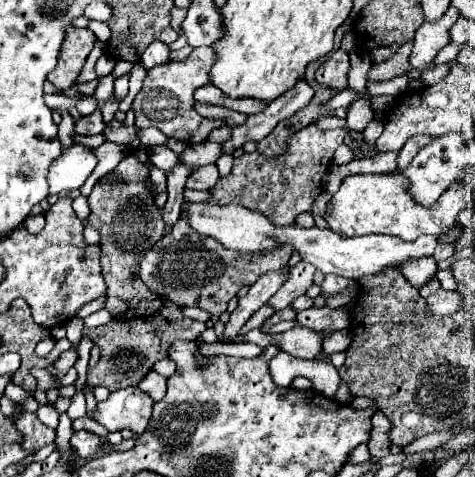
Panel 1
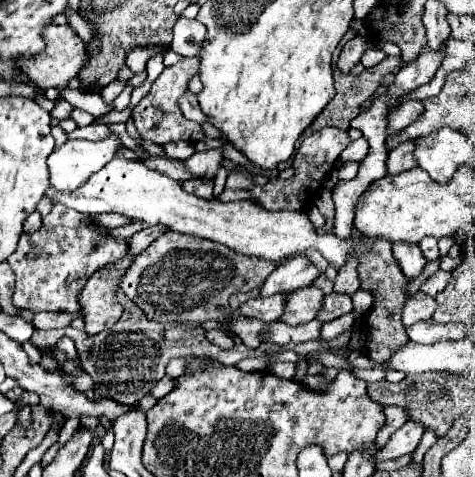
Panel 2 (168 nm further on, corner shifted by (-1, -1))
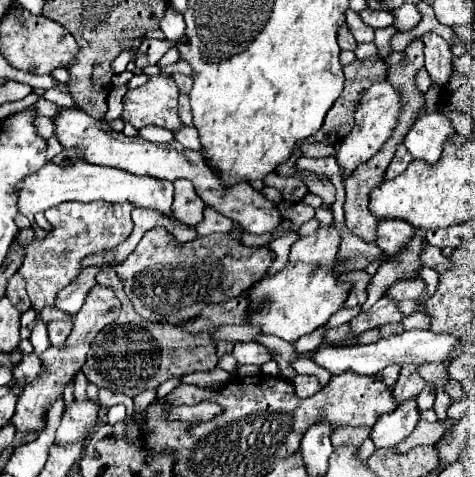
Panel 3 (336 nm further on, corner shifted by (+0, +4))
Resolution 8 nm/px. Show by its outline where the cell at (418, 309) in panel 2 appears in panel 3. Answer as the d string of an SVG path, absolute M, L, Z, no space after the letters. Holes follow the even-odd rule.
M382 298L368 312L360 312L356 318L352 318L350 320L350 328L352 328L354 336L358 336L358 334L362 334L366 330L380 328L384 324L400 322L400 320L402 320L402 314L398 312L396 302L388 300L388 298Z

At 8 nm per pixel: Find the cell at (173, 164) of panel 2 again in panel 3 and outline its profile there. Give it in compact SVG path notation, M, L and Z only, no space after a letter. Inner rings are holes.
M60 108L54 122L54 136L64 148L80 148L84 152L84 162L98 164L98 166L110 166L120 168L126 172L132 172L136 176L156 176L160 180L178 180L186 178L194 184L196 194L204 200L206 206L212 206L222 216L238 222L246 232L250 234L268 234L276 232L282 224L280 212L276 212L276 204L266 200L262 192L254 190L248 182L238 182L232 188L226 188L222 184L222 178L216 176L216 172L206 164L204 156L200 152L188 150L176 140L170 144L154 144L142 138L128 138L122 132L110 130L104 122L94 120L86 112L78 108Z

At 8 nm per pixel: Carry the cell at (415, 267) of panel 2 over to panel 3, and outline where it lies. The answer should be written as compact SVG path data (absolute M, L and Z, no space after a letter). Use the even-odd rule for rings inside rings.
M378 220L376 246L388 256L396 256L412 236L414 228L412 224L404 224L404 220Z

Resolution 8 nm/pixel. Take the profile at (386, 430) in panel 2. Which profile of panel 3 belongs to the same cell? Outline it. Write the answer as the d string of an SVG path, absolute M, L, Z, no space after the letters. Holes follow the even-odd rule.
M402 364L400 378L392 390L398 404L402 404L408 398L416 398L420 394L420 390L426 386L422 376L418 374L418 368L420 368L420 364Z

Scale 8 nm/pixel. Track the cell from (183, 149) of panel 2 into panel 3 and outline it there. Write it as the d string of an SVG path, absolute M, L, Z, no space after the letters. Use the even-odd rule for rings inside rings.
M144 126L140 132L138 132L138 136L140 138L146 138L146 140L150 140L150 142L172 142L172 138L174 138L174 134L170 132L170 130L166 130L166 128L158 128L158 126Z

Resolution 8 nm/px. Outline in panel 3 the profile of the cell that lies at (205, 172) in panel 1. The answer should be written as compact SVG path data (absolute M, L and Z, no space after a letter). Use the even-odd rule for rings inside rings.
M176 180L174 182L174 204L172 204L172 218L192 226L202 222L202 210L204 202L196 196L192 182L188 180Z

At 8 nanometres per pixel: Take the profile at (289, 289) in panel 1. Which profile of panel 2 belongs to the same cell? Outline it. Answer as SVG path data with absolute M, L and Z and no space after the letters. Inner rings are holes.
M285 293L273 295L273 297L259 297L251 299L241 305L241 315L261 319L261 321L275 321L285 311Z

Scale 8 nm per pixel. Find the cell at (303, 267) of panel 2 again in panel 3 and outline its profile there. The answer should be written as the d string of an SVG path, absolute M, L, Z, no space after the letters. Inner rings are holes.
M334 224L318 226L310 236L298 238L290 248L292 262L318 262L330 264L340 246L340 234Z

